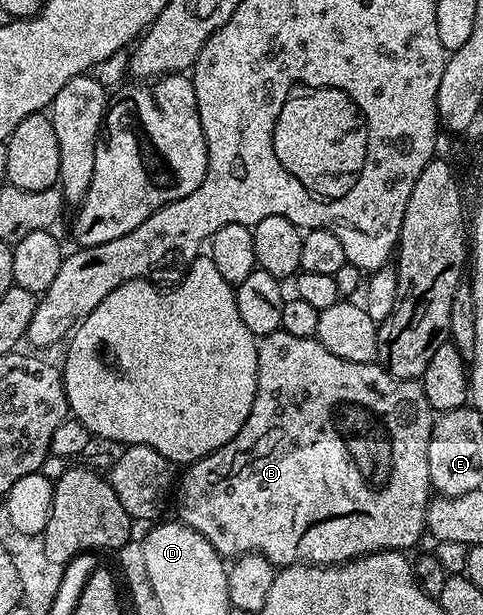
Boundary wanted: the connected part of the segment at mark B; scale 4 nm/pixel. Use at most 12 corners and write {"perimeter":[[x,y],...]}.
{"perimeter":[[280,329],[180,521],[226,559],[426,537],[420,381]]}

